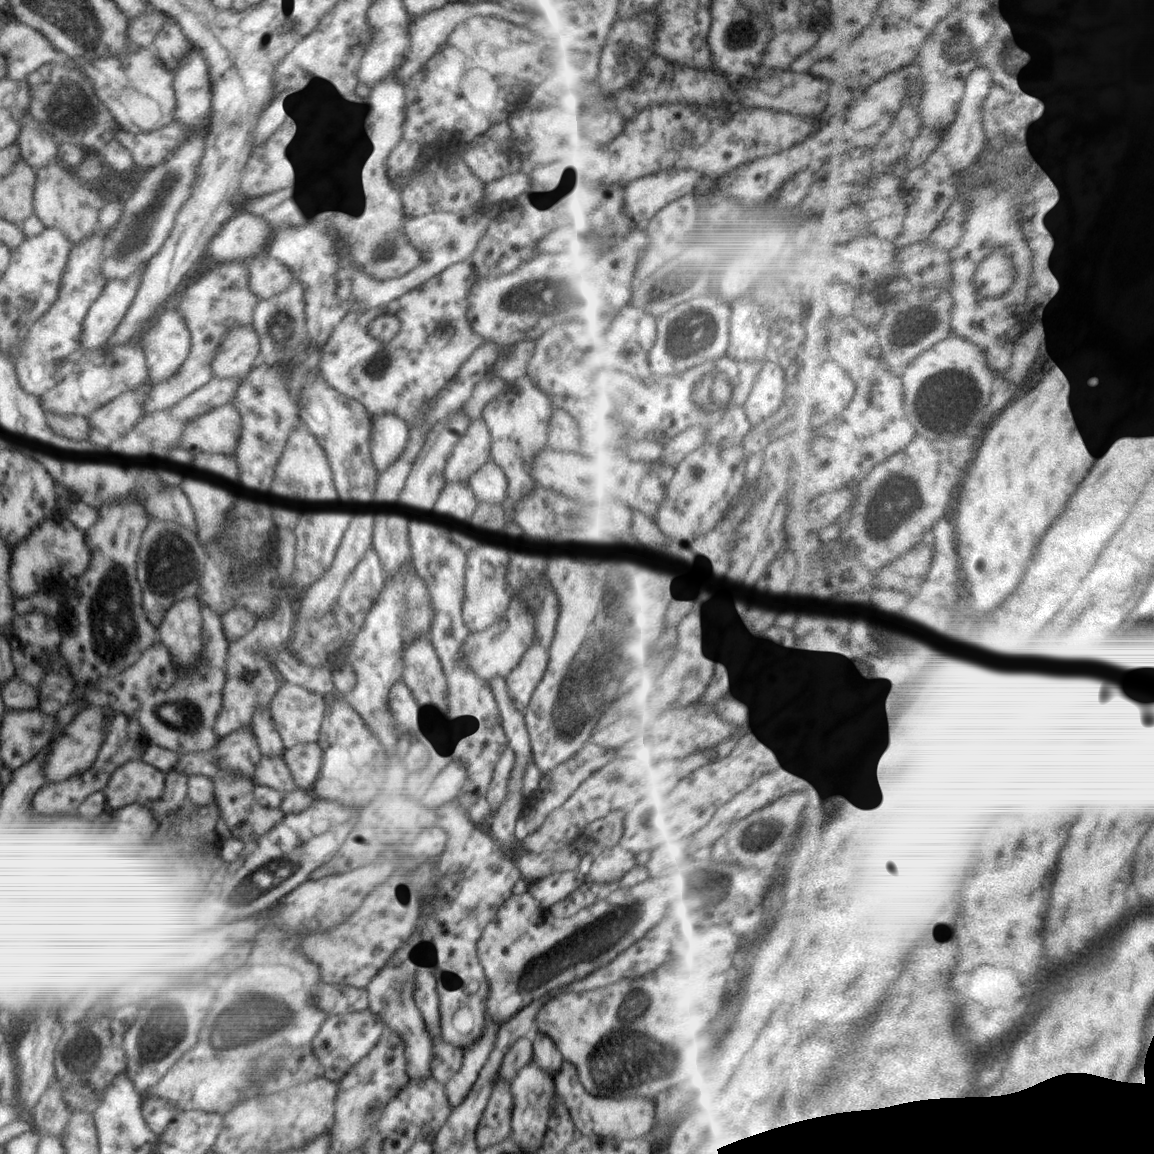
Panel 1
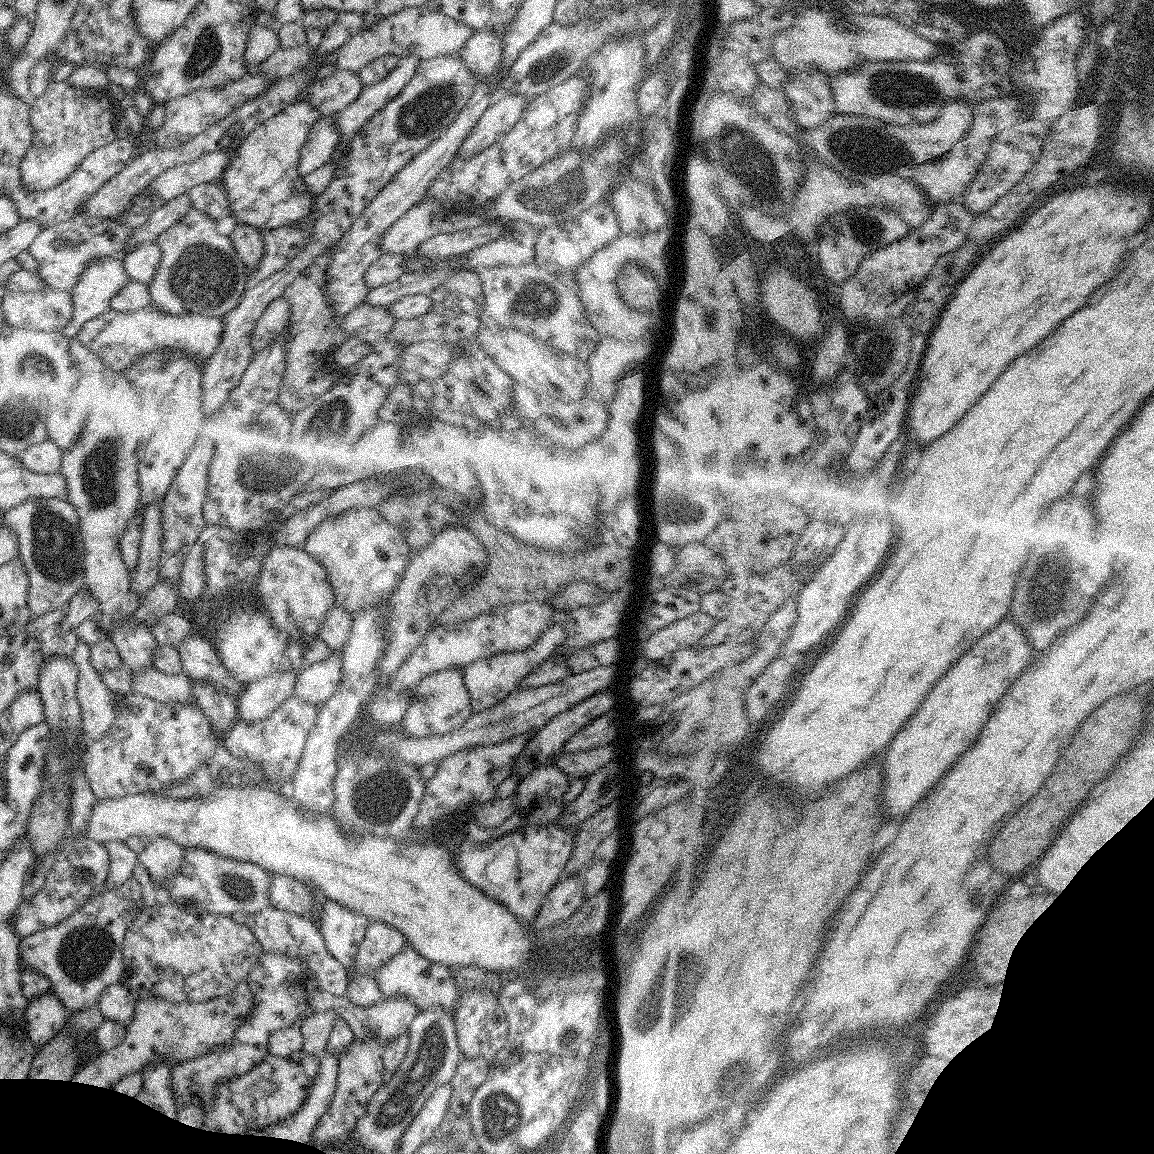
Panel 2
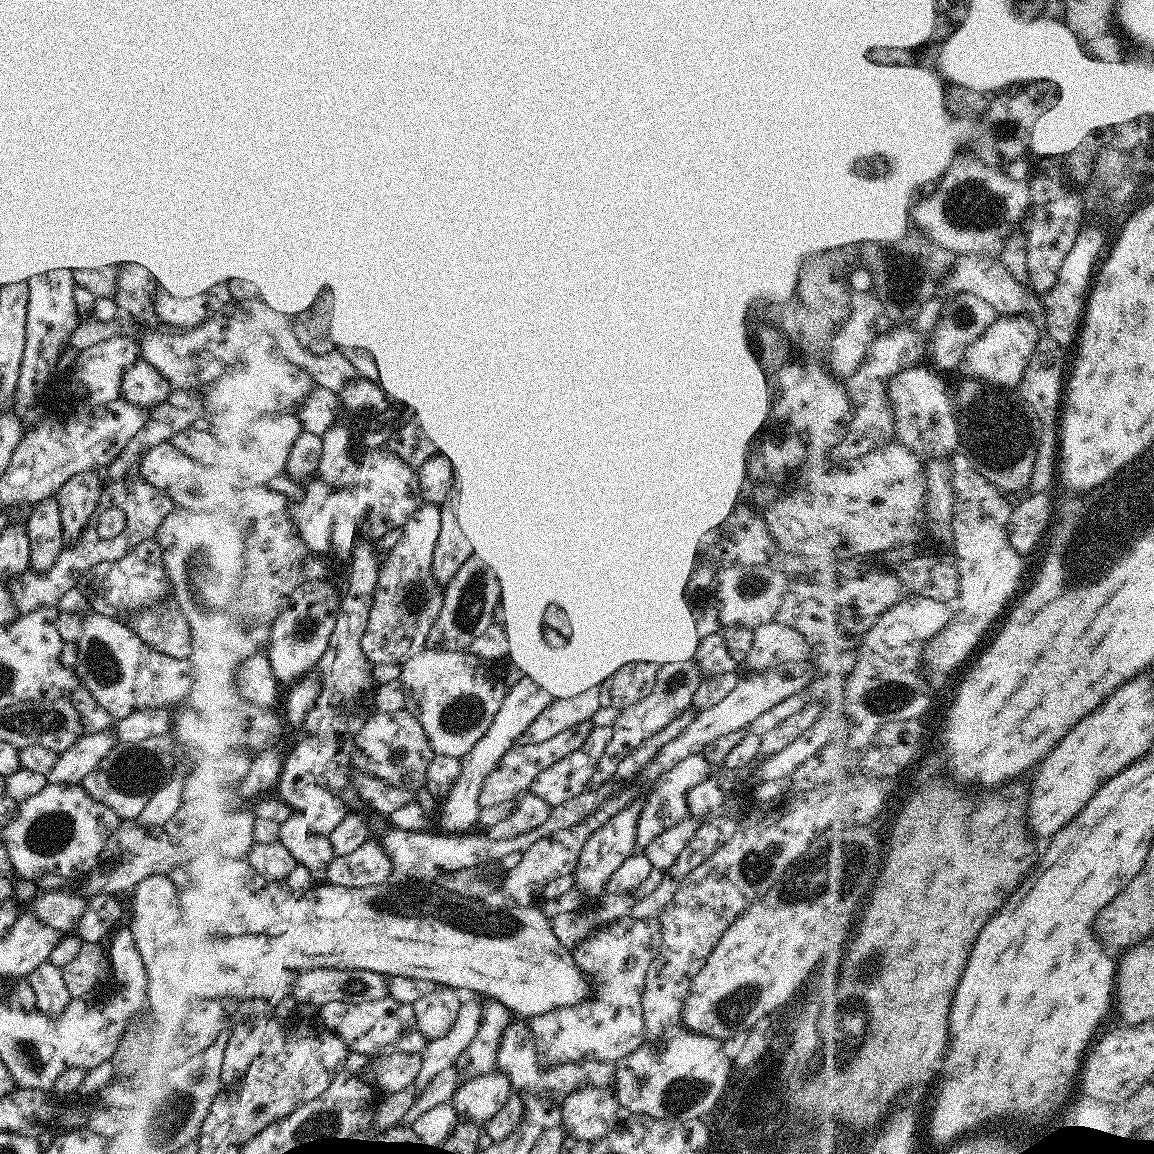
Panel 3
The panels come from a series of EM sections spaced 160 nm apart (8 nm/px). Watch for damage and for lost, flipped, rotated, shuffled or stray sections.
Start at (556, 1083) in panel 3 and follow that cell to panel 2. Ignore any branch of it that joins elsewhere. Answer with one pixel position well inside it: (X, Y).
(411, 976)

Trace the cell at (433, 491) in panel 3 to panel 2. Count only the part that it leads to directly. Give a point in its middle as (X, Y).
(271, 325)

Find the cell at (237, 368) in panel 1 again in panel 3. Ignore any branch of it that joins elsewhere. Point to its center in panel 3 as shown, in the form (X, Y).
(317, 414)

